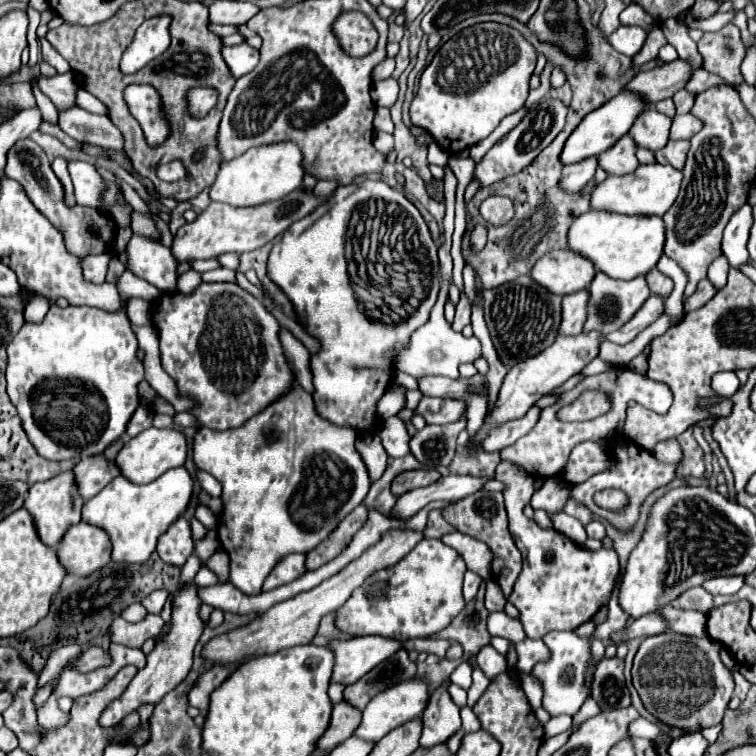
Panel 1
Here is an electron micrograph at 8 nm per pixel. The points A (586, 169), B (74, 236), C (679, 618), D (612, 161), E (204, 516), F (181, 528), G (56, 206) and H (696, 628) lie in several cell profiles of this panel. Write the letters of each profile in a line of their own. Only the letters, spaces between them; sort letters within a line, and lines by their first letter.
A
B G
C H
D
E
F

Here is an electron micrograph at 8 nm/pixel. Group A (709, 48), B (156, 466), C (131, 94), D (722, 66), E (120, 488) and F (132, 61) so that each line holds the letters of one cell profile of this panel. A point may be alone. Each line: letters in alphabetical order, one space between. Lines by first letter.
A D
B
C
E
F

